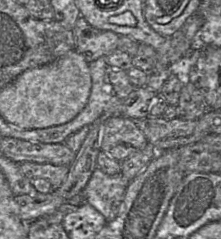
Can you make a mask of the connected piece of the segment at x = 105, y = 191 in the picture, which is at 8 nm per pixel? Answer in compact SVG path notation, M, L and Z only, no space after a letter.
M97 167L81 195L85 202L92 205L100 212L107 221L113 220L112 204L117 200L122 200L121 187L126 189L130 181L125 179L122 174L110 176Z

